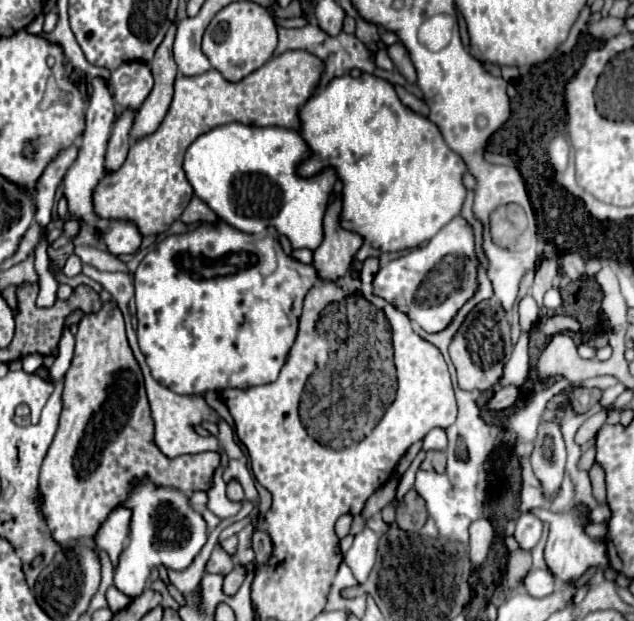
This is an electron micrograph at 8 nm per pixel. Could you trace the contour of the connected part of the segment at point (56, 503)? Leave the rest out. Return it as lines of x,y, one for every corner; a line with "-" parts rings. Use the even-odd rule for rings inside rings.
115,302
103,304
97,314
85,314
79,322
79,332
75,336
75,354
69,372
65,374
63,392
63,412
57,434
49,452
43,460
39,488
45,496
43,512
53,530
53,538
59,544
69,544
71,540
95,540
97,530
105,518
117,506
127,500
135,480
149,478
155,484
181,490
185,494
195,490
207,490
221,456
215,452
205,452
197,456
179,456
175,460
165,458
153,442
153,420
149,414
149,404
143,388
143,376
133,352
127,344
125,322

